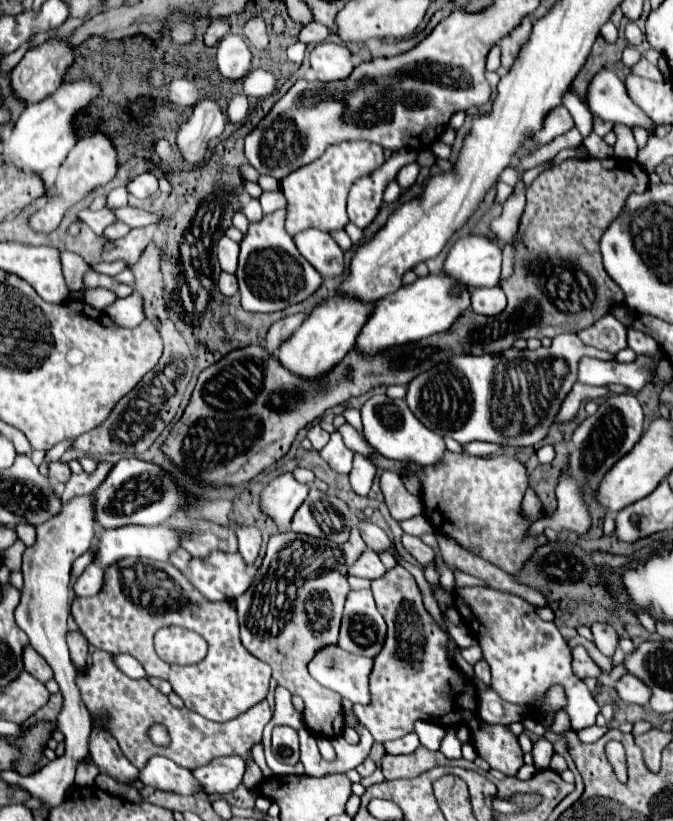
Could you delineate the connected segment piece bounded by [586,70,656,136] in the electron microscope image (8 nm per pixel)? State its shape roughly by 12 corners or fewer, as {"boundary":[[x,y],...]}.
{"boundary":[[600,70],[586,90],[590,110],[602,120],[656,126],[630,100],[610,70]]}

